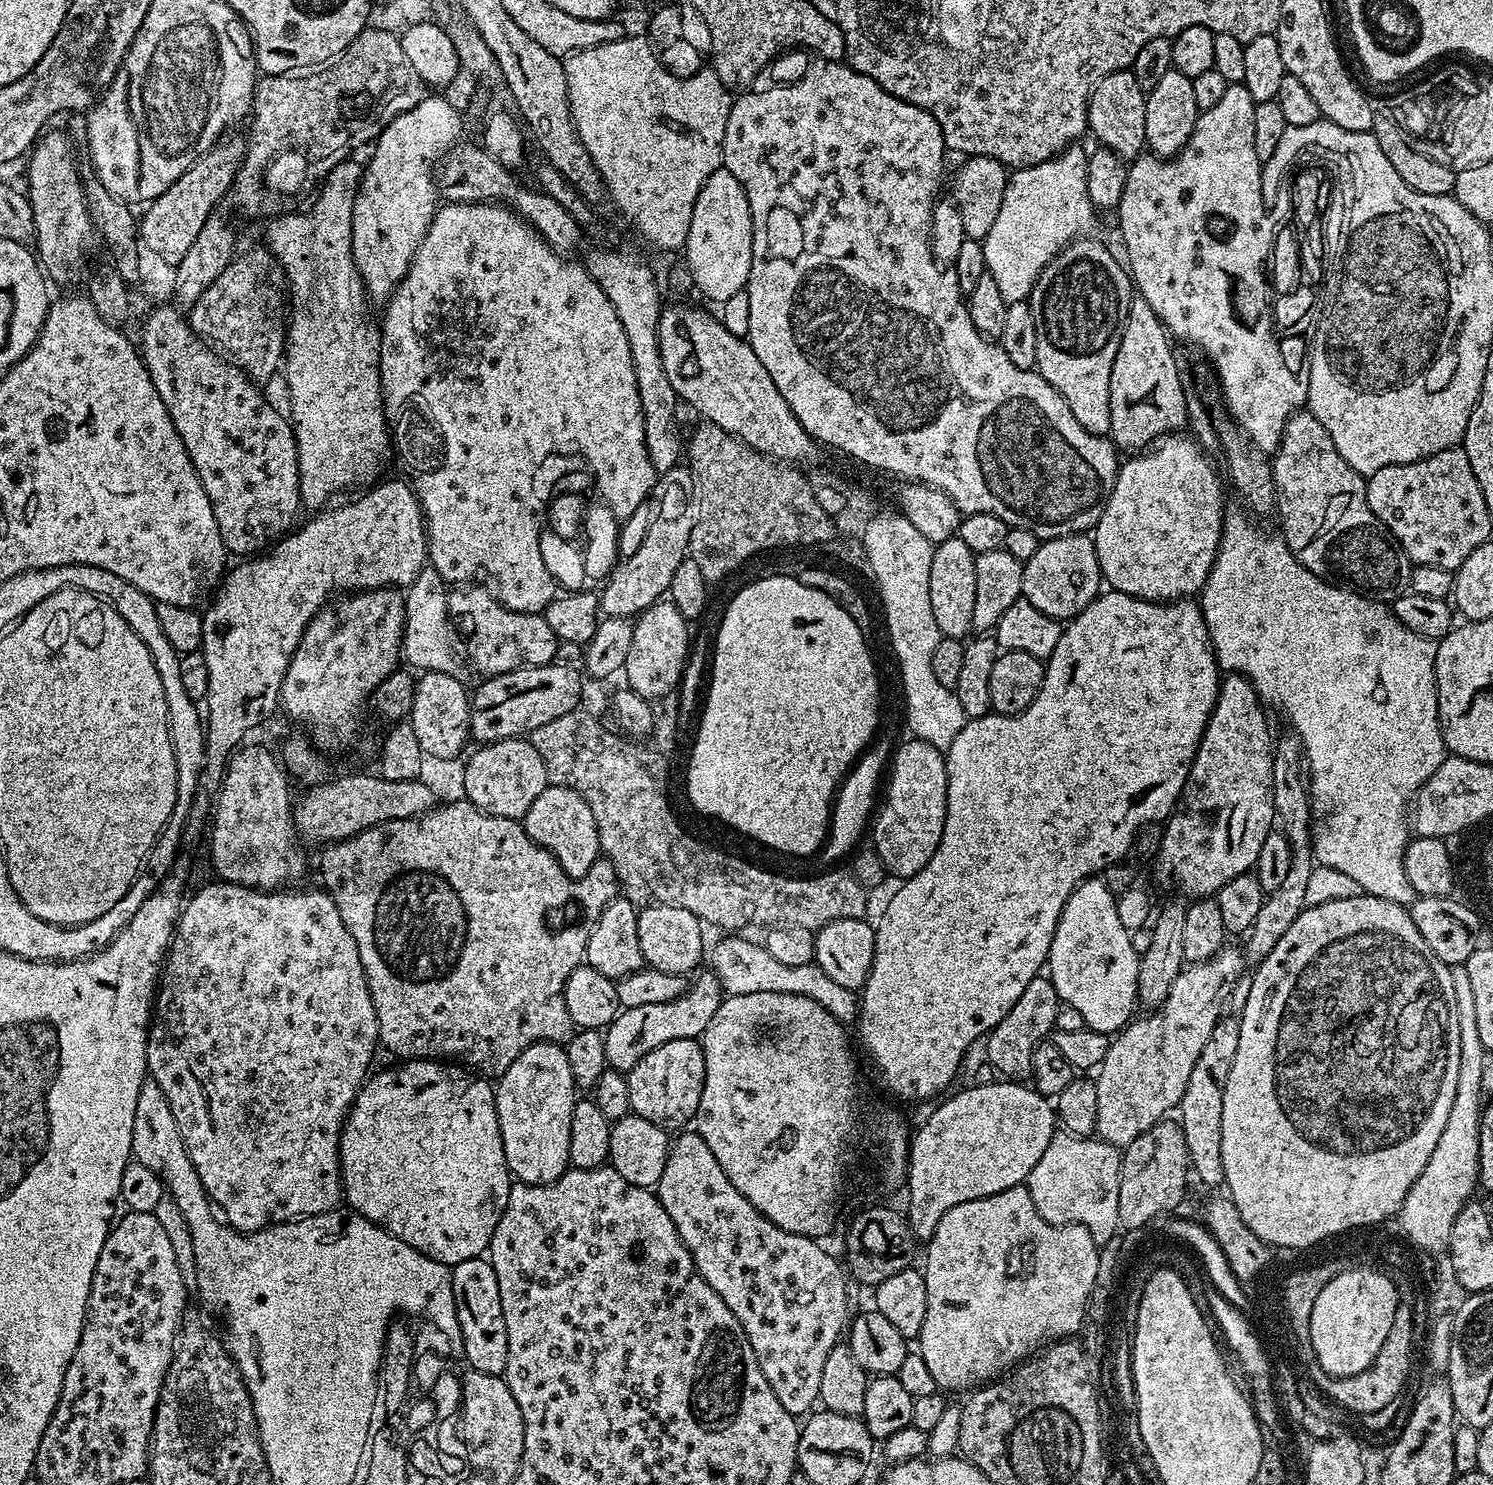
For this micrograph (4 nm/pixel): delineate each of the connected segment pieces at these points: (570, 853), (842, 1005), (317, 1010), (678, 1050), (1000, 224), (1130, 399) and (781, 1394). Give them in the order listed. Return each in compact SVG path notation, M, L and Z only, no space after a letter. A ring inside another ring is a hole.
M549 784L542 790L542 794L538 794L538 798L534 798L534 806L526 810L522 823L532 841L547 850L570 878L582 878L590 870L590 866L594 866L594 862L601 859L594 814L590 806L586 806L586 798L582 798L582 794L572 788Z
M728 934L725 940L720 940L716 945L711 945L710 960L712 956L711 971L720 979L721 986L729 996L738 994L802 994L806 998L814 998L822 1010L830 1010L834 1018L841 1024L848 1026L858 1016L858 996L855 991L846 986L838 986L833 982L815 962L806 966L785 966L770 955L763 943L752 940L743 940L743 935Z
M215 882L200 888L196 893L187 897L186 903L181 907L180 918L176 922L176 932L172 935L172 947L169 948L167 957L162 969L162 975L158 981L158 991L154 997L154 1011L150 1016L150 1027L148 1030L148 1076L157 1085L159 1092L166 1094L166 1102L170 1102L170 1110L174 1110L174 1122L178 1122L178 1130L186 1150L190 1154L190 1162L194 1170L198 1170L200 1181L206 1191L208 1199L222 1213L223 1219L237 1232L260 1232L271 1224L287 1224L301 1216L313 1216L323 1212L331 1212L337 1207L336 1203L342 1200L342 1177L340 1175L340 1131L344 1129L344 1121L348 1111L359 1094L360 1088L364 1085L369 1075L368 1067L372 1064L372 1055L378 1049L380 1039L380 1027L378 1018L374 1014L374 1002L366 982L366 974L362 970L362 958L358 958L358 946L346 930L346 922L342 922L342 914L338 914L338 906L332 901L327 891L316 888L296 888L291 890L261 890L259 888L247 888L241 884L229 884L227 882Z
M692 1038L666 1042L658 1050L650 1050L626 1075L631 1111L665 1130L680 1130L695 1117L702 1098L704 1049Z
M1073 146L1064 149L1059 156L1055 156L1053 160L1047 160L1041 164L1035 164L1029 168L1015 169L1008 177L1008 185L1006 186L1006 194L1002 194L1002 210L998 210L998 218L994 218L994 226L990 226L990 234L986 234L983 240L985 252L985 266L987 268L987 275L994 278L994 282L998 282L998 291L1002 293L1002 298L1008 305L1018 302L1019 300L1027 300L1032 288L1038 282L1038 278L1042 274L1042 270L1053 260L1067 244L1071 244L1073 240L1077 239L1081 234L1088 234L1092 227L1095 226L1096 220L1094 209L1088 191L1086 190L1086 174L1088 173L1088 157L1087 151L1083 152L1080 146Z
M1133 299L1122 330L1114 370L1110 370L1110 439L1117 449L1136 454L1187 425L1189 397L1184 396L1180 368L1172 353L1173 341L1146 301Z
M684 1130L677 1136L680 1137L677 1140L675 1137L668 1145L666 1166L655 1186L655 1194L690 1250L698 1274L702 1274L705 1282L724 1299L726 1306L730 1306L734 1318L738 1318L748 1335L754 1358L758 1358L758 1366L762 1366L762 1374L766 1374L766 1382L770 1382L778 1402L786 1406L791 1416L803 1417L817 1407L826 1357L836 1344L841 1343L842 1333L850 1320L845 1269L842 1264L840 1269L839 1262L820 1245L823 1243L811 1236L782 1230L750 1206L750 1202L734 1190L734 1182L726 1178L726 1170L718 1166L718 1158L714 1158L699 1132Z

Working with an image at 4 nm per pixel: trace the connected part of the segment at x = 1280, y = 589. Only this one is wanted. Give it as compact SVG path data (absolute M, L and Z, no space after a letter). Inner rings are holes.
M1228 510L1224 513L1224 525L1220 531L1216 557L1198 596L1200 615L1204 617L1204 624L1208 627L1208 637L1212 640L1216 663L1229 673L1247 678L1261 701L1269 709L1277 708L1292 723L1289 724L1291 731L1299 736L1304 754L1308 757L1310 798L1315 811L1317 808L1322 816L1318 828L1315 827L1313 831L1315 861L1356 880L1365 895L1386 898L1395 904L1410 906L1418 896L1405 874L1405 850L1410 843L1410 805L1417 790L1434 774L1434 770L1438 770L1438 766L1442 766L1446 755L1444 736L1440 732L1437 641L1422 638L1422 634L1414 634L1414 630L1406 630L1406 626L1398 622L1387 603L1373 600L1371 596L1361 596L1351 588L1342 588L1315 576L1310 570L1306 570L1306 566L1296 561L1296 556L1279 535L1271 536L1270 533L1263 532L1247 511L1239 511Z

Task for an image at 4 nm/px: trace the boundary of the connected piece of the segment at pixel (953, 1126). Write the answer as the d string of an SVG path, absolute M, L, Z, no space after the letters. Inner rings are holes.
M973 1083L971 1087L964 1088L961 1092L953 1091L944 1098L949 1100L941 1099L941 1104L925 1118L924 1125L917 1130L916 1136L914 1132L911 1137L906 1161L906 1219L917 1241L927 1242L932 1239L946 1210L954 1210L954 1206L967 1200L986 1198L1002 1190L1021 1187L1027 1181L1030 1170L1038 1166L1038 1158L1042 1158L1046 1146L1050 1144L1050 1138L1058 1131L1058 1121L1049 1097L1043 1096L1027 1083Z

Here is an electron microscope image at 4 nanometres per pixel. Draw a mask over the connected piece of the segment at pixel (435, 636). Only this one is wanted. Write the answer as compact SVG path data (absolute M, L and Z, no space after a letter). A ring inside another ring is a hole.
M426 566L420 571L419 578L415 584L409 584L406 589L406 615L404 617L404 639L402 641L402 656L405 661L413 664L411 667L424 672L446 672L455 673L456 669L456 648L452 645L453 629L450 627L448 615L448 593L446 582L438 574L438 570Z

